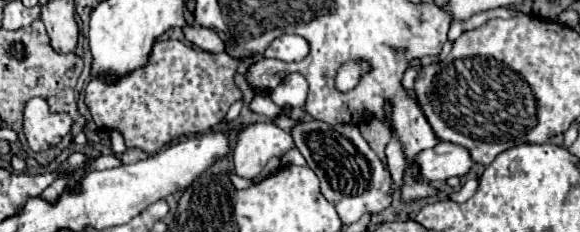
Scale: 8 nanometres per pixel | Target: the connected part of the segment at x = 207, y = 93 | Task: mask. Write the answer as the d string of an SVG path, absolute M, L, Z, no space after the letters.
M157 40L145 68L135 70L133 74L113 84L91 80L87 86L85 102L99 128L117 128L123 132L127 148L141 148L153 154L161 150L165 144L179 140L181 136L203 134L203 132L215 130L225 120L229 106L243 96L237 84L233 82L235 72L237 72L237 60L227 56L225 52L211 54L211 52L193 48L185 42L179 42L179 40L167 40L167 42Z

